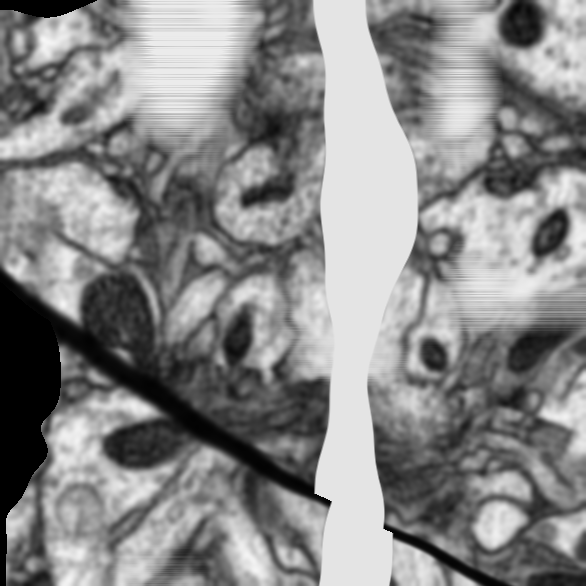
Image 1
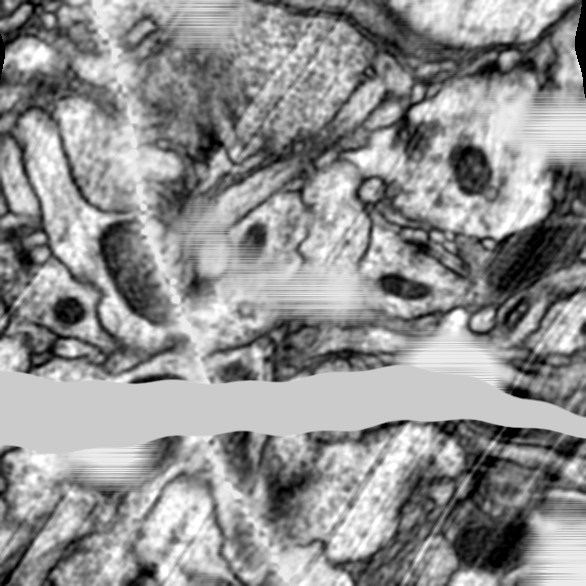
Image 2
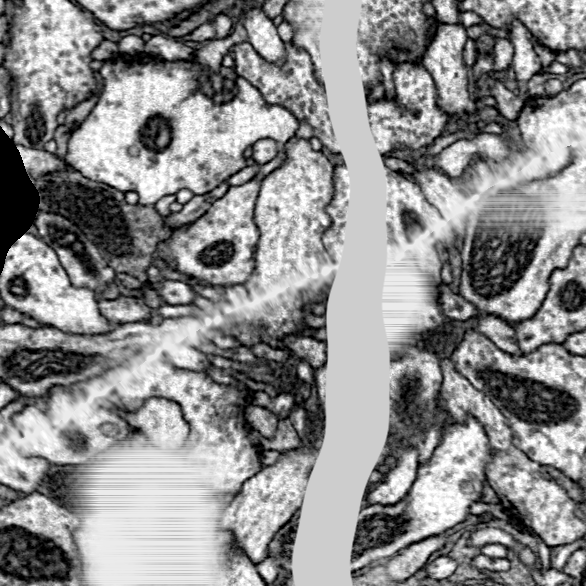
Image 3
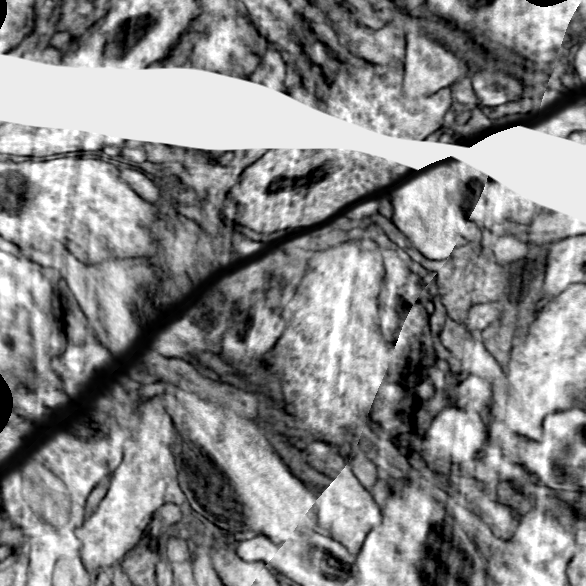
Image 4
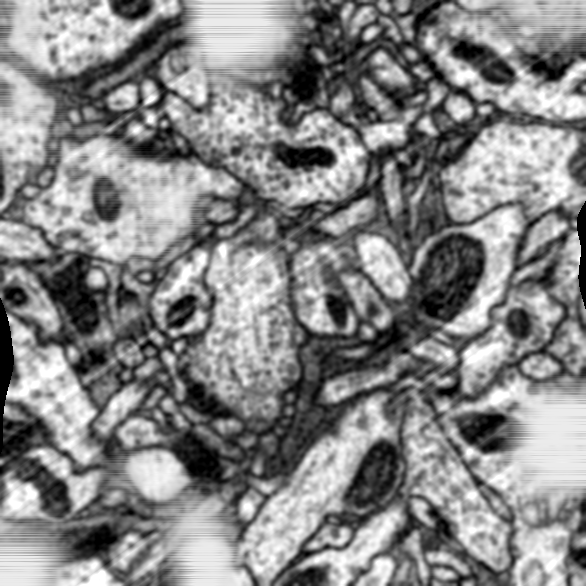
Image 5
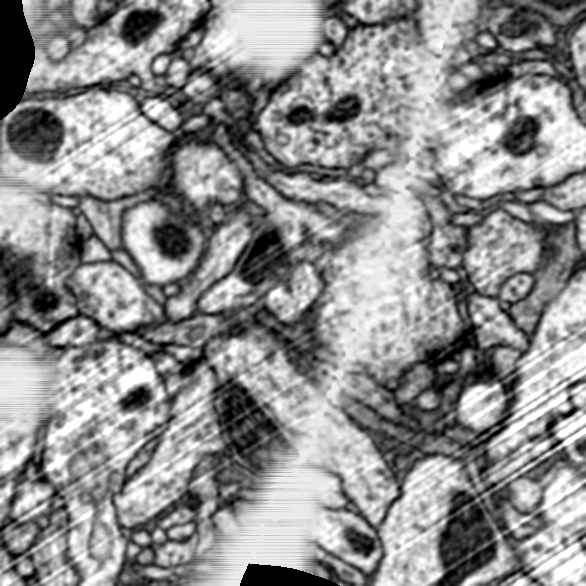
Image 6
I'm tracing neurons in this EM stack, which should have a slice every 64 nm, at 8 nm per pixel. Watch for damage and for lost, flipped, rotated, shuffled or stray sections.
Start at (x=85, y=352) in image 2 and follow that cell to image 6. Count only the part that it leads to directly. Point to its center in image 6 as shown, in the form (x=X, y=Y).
(x=82, y=332)

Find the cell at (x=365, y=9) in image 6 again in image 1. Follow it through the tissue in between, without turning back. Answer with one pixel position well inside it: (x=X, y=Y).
(x=424, y=80)

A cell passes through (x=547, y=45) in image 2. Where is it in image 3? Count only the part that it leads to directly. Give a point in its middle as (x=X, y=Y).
(x=105, y=51)

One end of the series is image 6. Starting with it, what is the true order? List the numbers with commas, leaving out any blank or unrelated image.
6, 4, 5, 1, 3, 2

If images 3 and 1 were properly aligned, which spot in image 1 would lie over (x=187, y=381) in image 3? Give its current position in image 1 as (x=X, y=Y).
(x=475, y=481)

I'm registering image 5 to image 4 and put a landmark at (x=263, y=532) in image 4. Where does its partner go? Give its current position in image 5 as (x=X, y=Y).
(x=324, y=519)

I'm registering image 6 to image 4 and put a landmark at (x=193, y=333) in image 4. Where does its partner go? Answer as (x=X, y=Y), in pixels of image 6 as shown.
(x=240, y=288)

